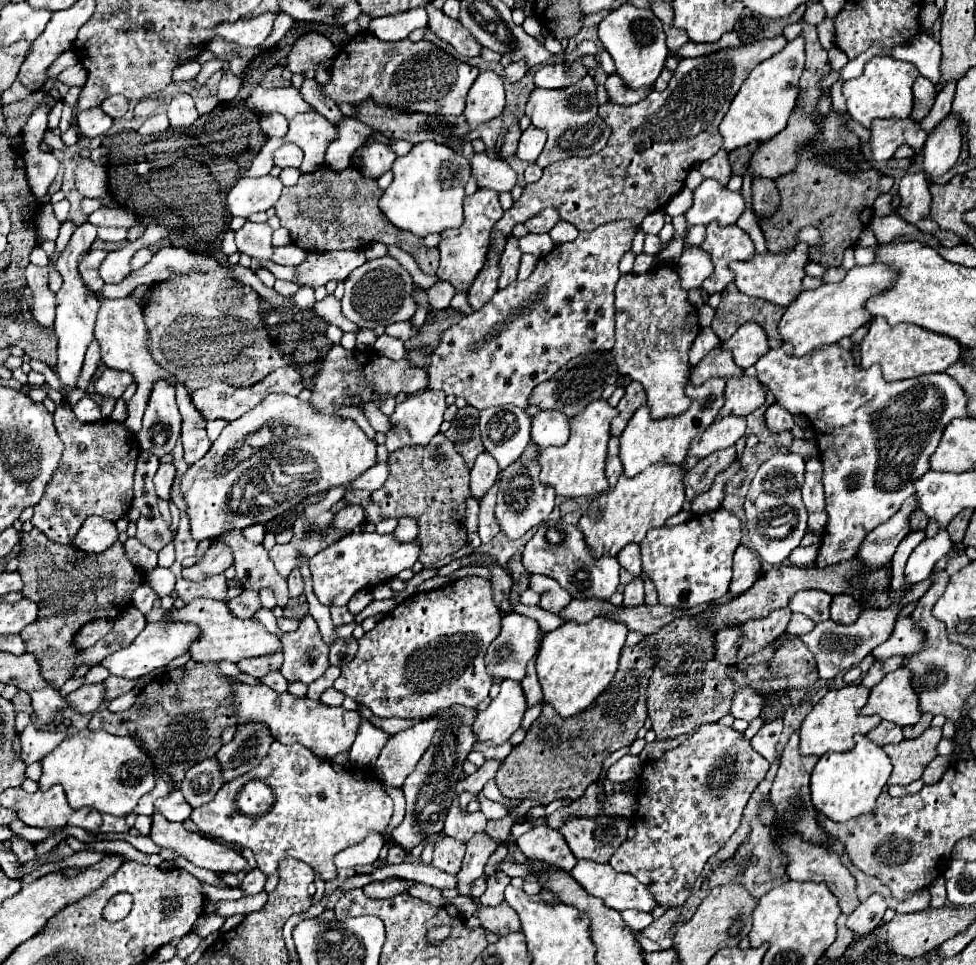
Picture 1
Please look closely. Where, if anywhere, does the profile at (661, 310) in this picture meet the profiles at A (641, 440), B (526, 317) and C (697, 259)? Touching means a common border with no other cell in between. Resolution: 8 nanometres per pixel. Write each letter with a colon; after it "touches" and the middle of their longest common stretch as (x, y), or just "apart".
A: touches (672, 416)
B: touches (615, 311)
C: touches (679, 279)

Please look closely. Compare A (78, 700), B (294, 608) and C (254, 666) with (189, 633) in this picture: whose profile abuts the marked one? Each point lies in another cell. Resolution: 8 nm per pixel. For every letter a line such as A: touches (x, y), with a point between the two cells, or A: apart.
A: touches (93, 683)
B: apart
C: apart

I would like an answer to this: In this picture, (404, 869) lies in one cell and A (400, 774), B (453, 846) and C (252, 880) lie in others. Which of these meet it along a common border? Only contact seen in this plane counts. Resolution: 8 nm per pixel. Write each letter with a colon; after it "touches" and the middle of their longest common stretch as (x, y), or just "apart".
A: apart
B: touches (442, 870)
C: apart

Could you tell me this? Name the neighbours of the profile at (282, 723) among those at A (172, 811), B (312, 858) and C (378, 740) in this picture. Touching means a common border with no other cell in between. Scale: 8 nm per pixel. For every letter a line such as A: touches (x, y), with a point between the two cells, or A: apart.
A: apart
B: touches (303, 746)
C: touches (355, 733)

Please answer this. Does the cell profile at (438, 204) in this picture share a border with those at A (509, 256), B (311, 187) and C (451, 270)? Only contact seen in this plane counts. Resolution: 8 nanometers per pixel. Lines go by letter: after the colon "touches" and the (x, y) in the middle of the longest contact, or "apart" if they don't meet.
A: apart
B: touches (391, 222)
C: touches (462, 218)

